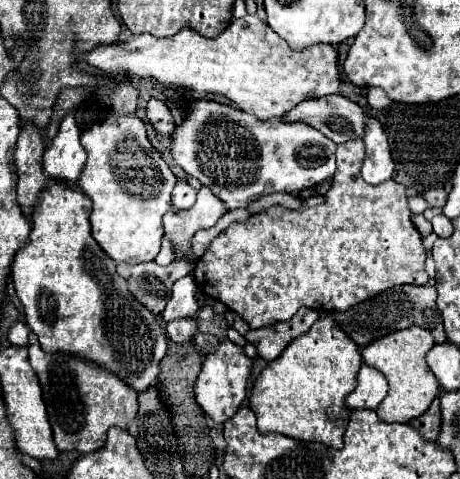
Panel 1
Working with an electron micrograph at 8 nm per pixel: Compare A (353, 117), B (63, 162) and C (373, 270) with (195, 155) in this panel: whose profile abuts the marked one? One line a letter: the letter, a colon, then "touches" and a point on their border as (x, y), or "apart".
A: touches (310, 126)
B: apart
C: touches (335, 160)

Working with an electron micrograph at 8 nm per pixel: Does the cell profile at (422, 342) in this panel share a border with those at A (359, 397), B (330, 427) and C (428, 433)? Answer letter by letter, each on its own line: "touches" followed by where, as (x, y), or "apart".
A: touches (386, 381)
B: touches (361, 356)
C: touches (423, 412)

